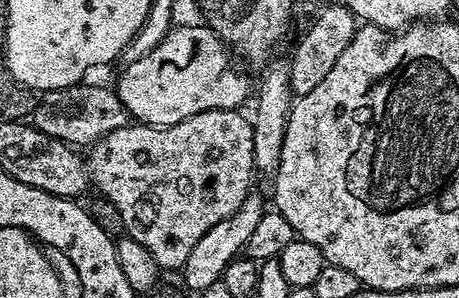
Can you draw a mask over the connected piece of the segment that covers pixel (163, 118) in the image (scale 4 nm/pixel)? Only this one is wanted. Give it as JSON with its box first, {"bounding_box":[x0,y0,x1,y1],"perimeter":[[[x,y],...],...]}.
{"bounding_box":[116,25,252,126],"perimeter":[[[175,25],[152,52],[123,65],[116,93],[135,123],[175,126],[200,112],[245,107],[246,97],[252,94],[252,82],[250,86],[249,80],[234,67],[235,59],[226,43],[209,25],[201,25]]]}

